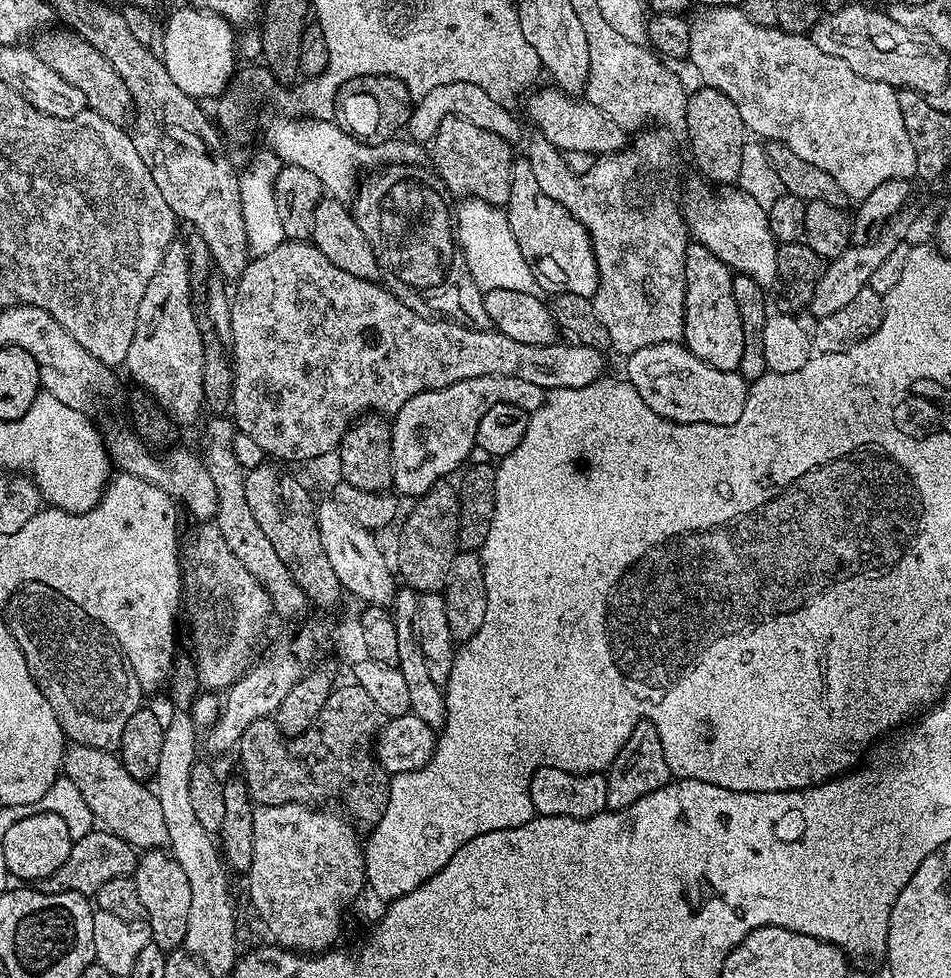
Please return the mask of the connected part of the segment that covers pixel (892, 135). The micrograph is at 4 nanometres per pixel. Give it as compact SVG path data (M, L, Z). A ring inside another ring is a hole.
M712 6L709 8L709 12L700 12L696 17L691 17L692 29L690 30L688 60L696 67L701 85L714 90L722 90L722 94L726 94L726 98L730 98L730 102L734 102L734 106L738 106L738 114L742 114L742 122L748 127L749 133L756 135L757 132L758 135L764 136L760 138L765 141L777 140L779 144L790 146L790 150L794 150L794 154L798 154L798 158L802 158L802 162L810 162L810 166L818 166L818 170L826 170L826 174L830 174L830 178L834 178L834 182L838 182L838 186L842 186L842 190L852 202L864 200L866 194L870 194L876 187L882 186L882 182L911 181L916 176L914 146L910 146L910 134L906 134L906 122L902 122L902 109L898 107L897 89L892 88L886 82L874 82L870 78L862 78L862 74L854 74L854 70L850 70L850 66L846 66L846 62L842 62L842 58L834 58L834 54L826 54L826 50L818 50L818 46L814 46L811 35L785 32L779 26L775 28L754 26L754 22L750 22L750 18L746 18L744 9L740 6L736 6L736 8L735 6L727 8Z

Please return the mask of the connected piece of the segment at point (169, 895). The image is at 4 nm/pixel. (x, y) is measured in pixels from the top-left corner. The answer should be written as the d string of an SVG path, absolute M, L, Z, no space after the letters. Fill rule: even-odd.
M148 850L136 861L138 894L146 906L146 919L152 931L152 943L165 950L184 948L186 921L190 918L190 882L182 866L168 850Z

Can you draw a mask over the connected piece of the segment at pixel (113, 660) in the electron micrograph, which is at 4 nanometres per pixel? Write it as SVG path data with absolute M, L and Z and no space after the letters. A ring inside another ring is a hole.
M31 580L23 584L6 605L8 629L18 642L26 658L26 666L38 686L38 690L50 702L58 726L62 726L65 737L72 744L97 748L103 752L119 749L122 742L122 729L126 722L142 706L142 693L138 678L130 670L128 660L120 653L115 640L94 618L90 618L74 602L70 602L58 590Z

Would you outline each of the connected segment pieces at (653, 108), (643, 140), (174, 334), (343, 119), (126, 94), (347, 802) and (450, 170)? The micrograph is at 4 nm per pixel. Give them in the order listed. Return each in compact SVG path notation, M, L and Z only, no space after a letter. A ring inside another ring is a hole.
M588 12L584 20L588 20L588 32L592 32L590 74L586 89L588 103L598 106L602 114L618 122L625 130L643 129L647 120L653 120L656 123L653 125L668 130L683 129L688 96L684 92L683 82L668 69L671 67L645 45L634 42L624 44L624 40L620 40L622 34L614 30L608 32L608 28L604 28L606 18L596 16L596 12Z
M644 130L639 133L640 136L632 143L629 143L623 150L620 152L613 152L611 154L604 154L599 157L600 160L597 164L592 164L588 169L585 170L581 176L571 176L568 173L568 164L566 161L565 153L561 152L559 148L553 146L548 139L539 134L533 135L533 140L528 144L528 152L526 152L526 159L530 162L530 170L534 170L534 178L538 182L538 186L542 186L542 194L546 194L550 198L554 198L554 202L558 202L561 206L564 207L565 210L569 214L571 214L574 218L578 218L578 222L582 222L582 226L587 230L588 237L590 238L590 242L592 243L592 249L594 250L594 254L596 255L596 265L598 266L598 278L600 279L600 285L598 286L598 290L596 293L591 296L592 305L594 306L594 310L598 310L598 318L602 318L602 326L606 326L606 334L608 335L608 343L610 345L611 351L616 352L624 352L623 354L631 354L637 352L638 350L642 350L642 346L654 346L655 344L679 344L684 339L684 303L686 302L686 274L684 273L684 255L686 254L686 250L688 249L690 243L690 233L688 230L687 223L684 218L684 214L682 211L681 201L678 199L678 192L676 196L676 179L680 176L680 156L676 153L676 148L672 145L672 136L673 133L668 130L652 130L656 132L648 132L649 130Z
M173 242L166 250L166 254L162 258L162 266L158 266L158 270L154 274L154 278L150 278L150 286L146 286L146 294L142 294L142 302L138 302L138 318L134 326L134 338L130 341L130 351L127 352L126 358L123 362L123 367L128 368L128 372L132 375L132 380L137 389L143 390L149 396L153 396L157 404L164 409L164 412L170 419L175 420L181 426L192 424L199 418L200 412L205 411L204 394L202 392L202 378L204 377L204 369L206 367L206 357L204 354L204 333L200 331L200 322L198 319L198 312L192 309L194 305L194 289L192 286L192 279L190 278L190 262L188 261L188 250L183 243Z
M359 76L342 85L336 96L335 123L342 128L347 128L351 136L357 140L363 140L366 144L383 144L385 140L391 140L397 135L396 131L403 129L412 116L414 99L409 94L402 81L390 76Z
M41 30L35 33L34 38L37 42L34 43L34 51L38 54L38 58L42 58L46 66L62 74L62 78L66 78L70 86L78 86L78 90L82 90L86 98L88 108L102 114L106 122L114 122L121 126L131 125L134 120L134 105L130 90L126 90L126 82L122 82L122 74L118 74L118 70L114 70L114 66L110 66L110 62L106 62L106 58L102 58L102 54L98 54L98 50L94 50L94 46L90 46L90 42L86 42L76 32L52 31Z
M349 682L349 684L342 685L341 688L340 685L333 687L326 706L318 714L316 721L306 729L308 736L303 733L301 736L293 736L296 744L293 743L292 748L288 748L288 756L304 756L304 776L288 776L288 780L280 780L280 776L276 776L276 784L272 784L272 780L264 780L264 792L260 792L260 796L264 796L264 804L270 806L279 804L320 806L325 803L323 800L341 800L345 808L343 811L357 825L377 824L386 810L390 779L390 774L380 765L372 749L374 733L381 727L381 724L382 717L378 706L374 706L370 694L366 694L366 690L362 690L360 684Z
M447 116L442 118L430 147L430 160L432 156L432 164L440 175L439 183L449 193L452 191L456 198L484 200L497 206L507 205L514 159L513 145L509 141L498 138L498 134L490 134L490 130L482 130L472 120L462 116Z

